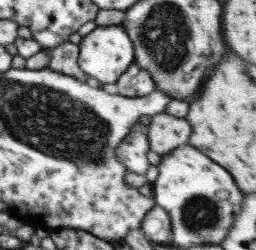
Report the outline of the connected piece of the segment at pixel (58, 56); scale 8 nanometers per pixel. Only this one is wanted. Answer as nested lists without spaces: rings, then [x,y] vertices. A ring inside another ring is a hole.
[[[67,42],[61,44],[55,49],[43,49],[51,54],[50,63],[46,67],[50,70],[60,72],[64,75],[71,75],[73,78],[83,80],[84,82],[92,83],[101,87],[100,83],[94,82],[82,69],[80,69],[77,58],[79,57],[79,45]]]

